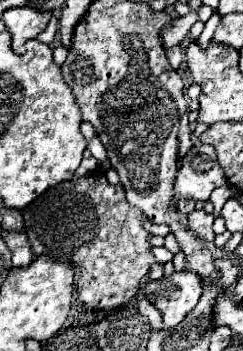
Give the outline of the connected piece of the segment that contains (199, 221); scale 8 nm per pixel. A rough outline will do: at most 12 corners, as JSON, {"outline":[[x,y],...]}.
{"outline":[[193,210],[189,228],[205,242],[213,240],[213,214]]}

